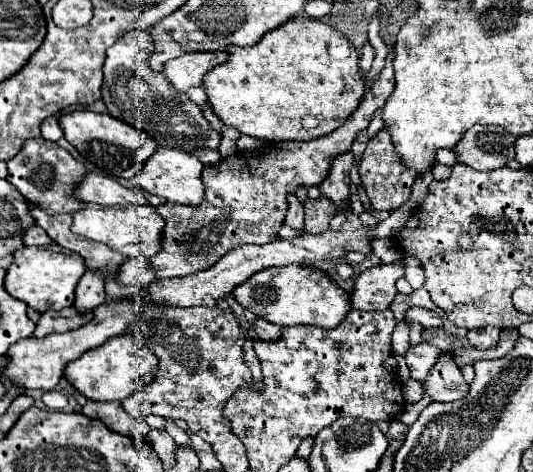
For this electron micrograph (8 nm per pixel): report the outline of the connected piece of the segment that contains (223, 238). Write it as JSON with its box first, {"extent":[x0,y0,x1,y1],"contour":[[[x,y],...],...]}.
{"extent":[150,53,394,279],"contour":[[[388,53],[386,57],[386,67],[382,69],[382,73],[376,77],[376,81],[372,83],[370,91],[366,93],[364,101],[360,103],[360,107],[354,111],[354,115],[340,127],[336,129],[336,133],[328,133],[316,141],[284,141],[278,145],[266,145],[264,149],[258,149],[254,153],[236,153],[232,157],[226,157],[222,161],[218,161],[216,165],[208,165],[202,169],[202,181],[204,181],[204,201],[196,207],[188,207],[188,205],[176,205],[176,203],[162,203],[160,207],[156,207],[158,213],[162,213],[166,225],[164,225],[164,233],[162,233],[162,251],[158,251],[154,257],[150,257],[150,265],[156,273],[158,279],[166,279],[166,277],[184,277],[188,273],[198,273],[204,271],[208,267],[212,267],[224,253],[228,253],[228,249],[234,249],[236,245],[246,245],[246,243],[256,243],[256,245],[264,245],[270,243],[278,237],[278,229],[284,223],[284,215],[286,215],[286,193],[294,193],[298,189],[298,185],[320,185],[322,179],[326,177],[328,169],[330,169],[330,161],[348,151],[352,141],[356,139],[356,135],[368,127],[372,115],[376,109],[384,107],[388,95],[394,89],[394,69],[392,69],[392,57],[394,53]]]}

